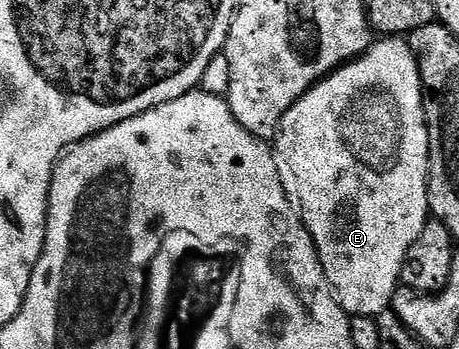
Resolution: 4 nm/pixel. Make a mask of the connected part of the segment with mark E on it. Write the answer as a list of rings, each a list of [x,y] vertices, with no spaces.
[[[378,39],[361,57],[353,60],[348,65],[343,65],[336,72],[325,77],[314,85],[301,99],[292,106],[282,117],[281,126],[276,134],[276,160],[278,174],[285,185],[287,194],[300,214],[300,220],[310,232],[322,269],[330,281],[330,288],[334,296],[342,304],[344,312],[351,318],[372,317],[377,318],[391,308],[394,293],[400,288],[404,259],[410,249],[418,241],[420,231],[424,231],[426,222],[431,216],[428,203],[428,183],[430,182],[430,136],[426,126],[426,106],[424,104],[424,90],[422,76],[418,70],[418,61],[409,44],[402,39]]]

